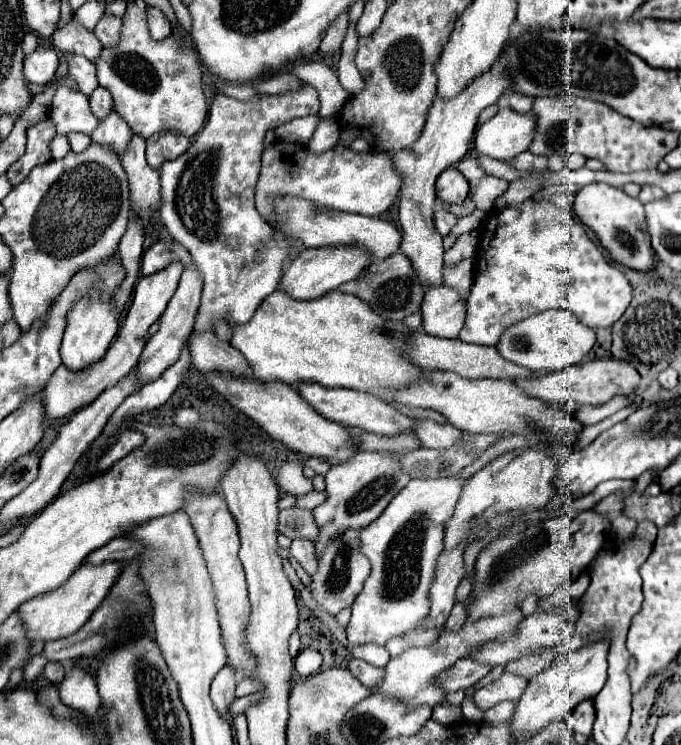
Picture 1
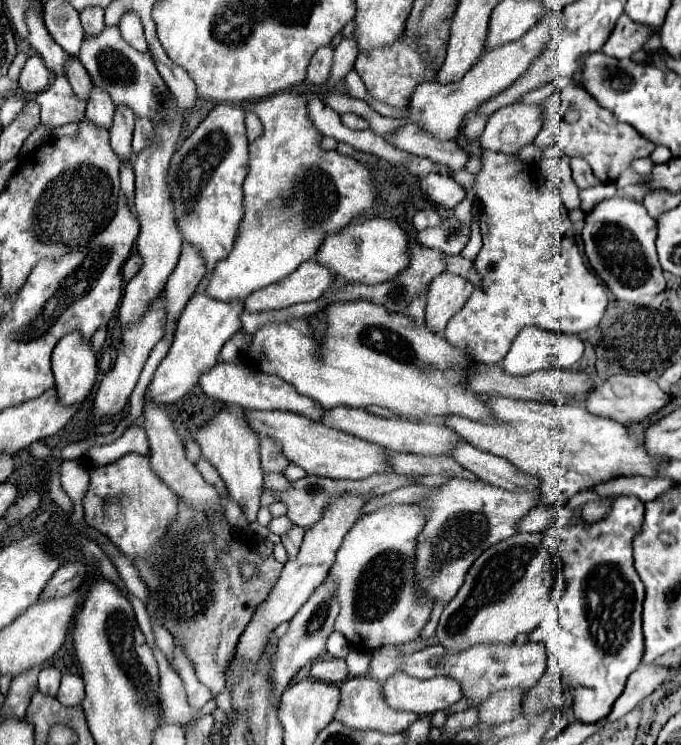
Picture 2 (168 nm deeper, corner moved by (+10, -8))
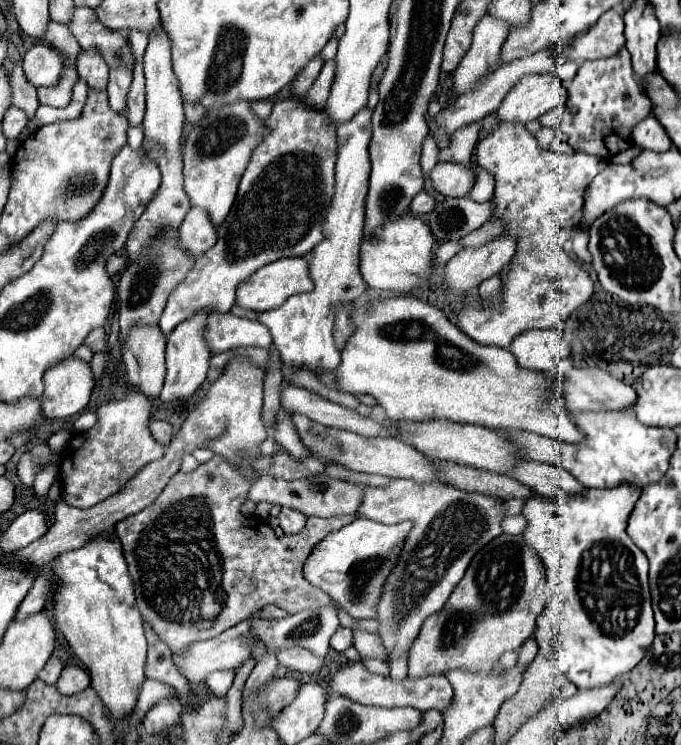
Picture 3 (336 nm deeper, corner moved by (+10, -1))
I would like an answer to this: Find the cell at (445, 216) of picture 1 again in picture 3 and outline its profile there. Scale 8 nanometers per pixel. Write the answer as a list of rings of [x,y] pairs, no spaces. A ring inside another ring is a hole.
[[[427,191],[417,193],[411,201],[411,213],[413,215],[425,215],[425,213],[433,211],[433,207],[435,207],[435,199]]]

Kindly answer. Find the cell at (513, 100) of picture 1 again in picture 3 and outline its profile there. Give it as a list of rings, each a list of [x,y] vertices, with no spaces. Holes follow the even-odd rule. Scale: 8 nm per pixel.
[[[567,61],[567,63],[563,63],[561,67],[557,67],[555,71],[557,71],[557,75],[561,77],[561,81],[565,83],[565,81],[569,81],[569,79],[573,79],[573,77],[575,77],[577,69],[579,69],[579,65],[577,65],[575,61]]]

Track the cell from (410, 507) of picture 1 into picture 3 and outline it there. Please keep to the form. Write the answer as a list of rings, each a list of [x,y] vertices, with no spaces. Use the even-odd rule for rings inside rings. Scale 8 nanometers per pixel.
[[[359,517],[339,531],[329,533],[319,545],[313,547],[311,555],[305,561],[305,579],[329,593],[353,619],[373,619],[385,579],[397,563],[401,545],[409,529],[409,521],[403,521],[399,525],[383,525]]]

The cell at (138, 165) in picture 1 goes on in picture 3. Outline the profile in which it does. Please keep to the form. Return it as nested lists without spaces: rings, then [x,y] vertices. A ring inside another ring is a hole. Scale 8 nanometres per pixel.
[[[117,67],[109,71],[109,85],[107,85],[107,93],[109,93],[109,103],[115,111],[125,111],[127,103],[127,91],[131,85],[131,69],[125,67]]]

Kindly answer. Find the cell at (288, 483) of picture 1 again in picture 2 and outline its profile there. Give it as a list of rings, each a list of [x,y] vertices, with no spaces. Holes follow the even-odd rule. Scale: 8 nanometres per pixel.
[[[261,438],[261,468],[265,474],[283,474],[287,468],[287,460],[279,448],[279,444],[273,444],[271,438]]]

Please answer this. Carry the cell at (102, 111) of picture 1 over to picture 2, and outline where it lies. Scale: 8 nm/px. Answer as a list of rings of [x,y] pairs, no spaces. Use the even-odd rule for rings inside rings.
[[[69,58],[67,60],[67,80],[73,86],[73,92],[77,94],[77,98],[81,100],[89,100],[89,92],[93,90],[93,84],[89,80],[89,74],[85,72],[83,64],[77,58]]]

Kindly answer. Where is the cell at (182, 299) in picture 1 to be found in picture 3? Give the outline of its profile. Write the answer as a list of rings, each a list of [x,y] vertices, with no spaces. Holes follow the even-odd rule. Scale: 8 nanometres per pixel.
[[[189,209],[189,213],[185,215],[181,227],[181,247],[187,249],[193,257],[203,255],[209,247],[215,245],[215,227],[209,221],[209,215],[205,213],[205,209]]]

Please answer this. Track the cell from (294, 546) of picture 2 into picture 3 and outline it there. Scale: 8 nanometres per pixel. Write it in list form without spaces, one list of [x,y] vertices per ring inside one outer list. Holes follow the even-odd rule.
[[[281,507],[281,513],[279,513],[279,525],[285,533],[299,533],[303,527],[305,527],[305,521],[307,517],[295,509],[289,509],[289,507]]]

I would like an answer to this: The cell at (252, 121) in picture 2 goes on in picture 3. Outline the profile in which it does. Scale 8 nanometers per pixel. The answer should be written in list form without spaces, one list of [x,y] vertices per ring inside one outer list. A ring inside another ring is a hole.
[[[269,99],[253,101],[253,103],[251,103],[251,107],[253,107],[253,113],[255,113],[257,117],[267,119],[267,115],[269,115],[269,113],[271,113],[271,109],[273,109],[273,101],[269,101]]]

